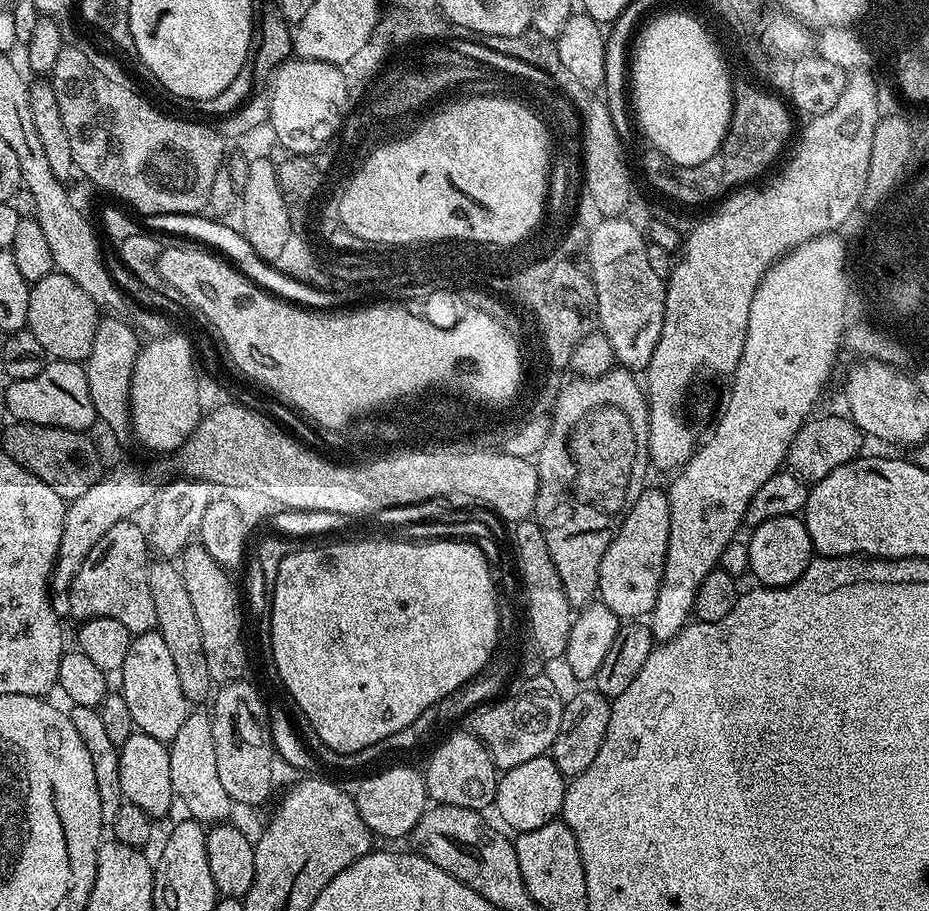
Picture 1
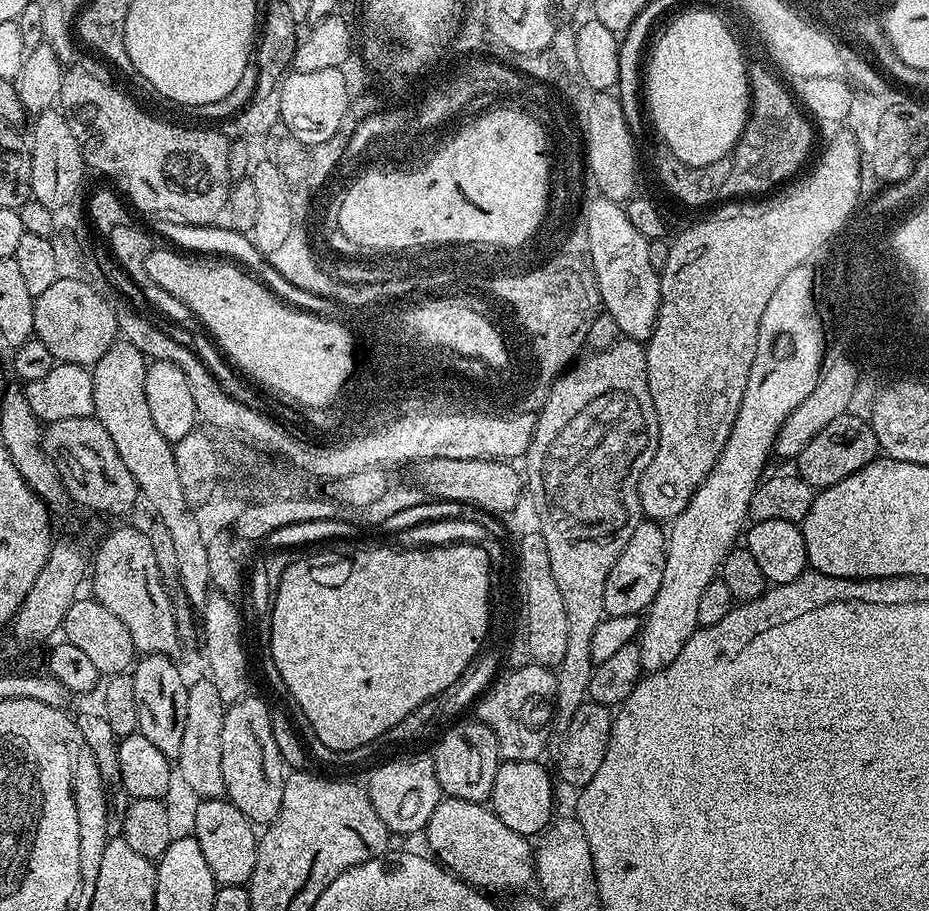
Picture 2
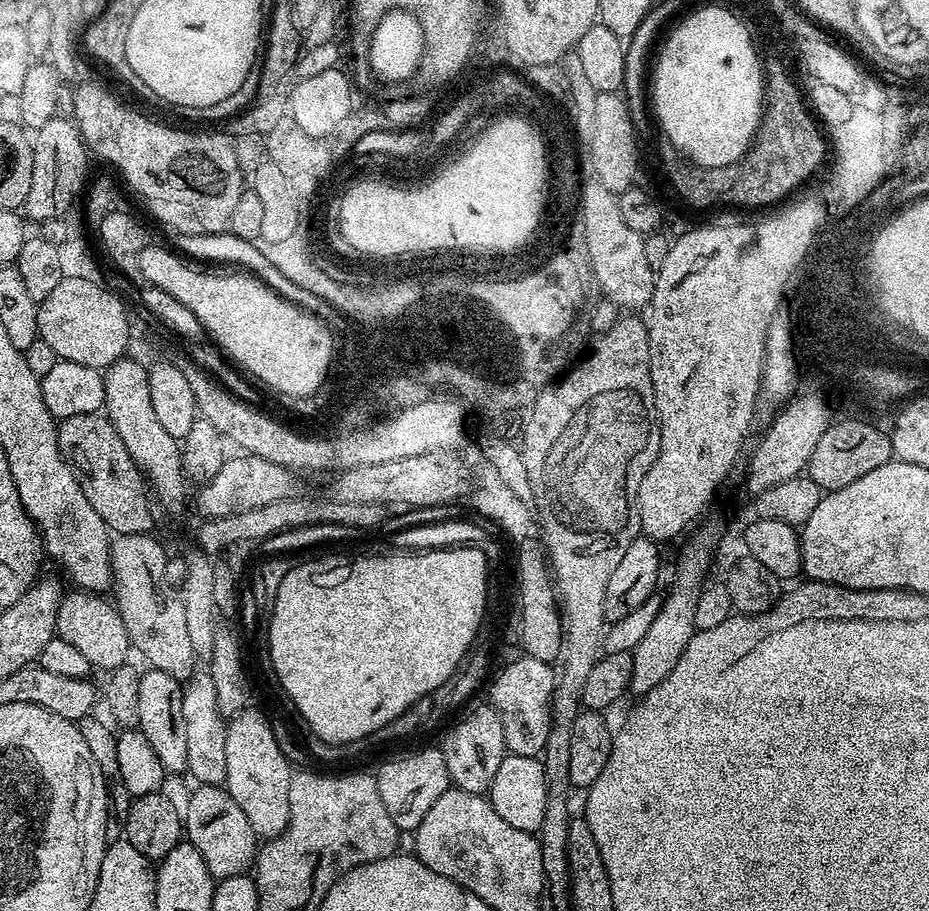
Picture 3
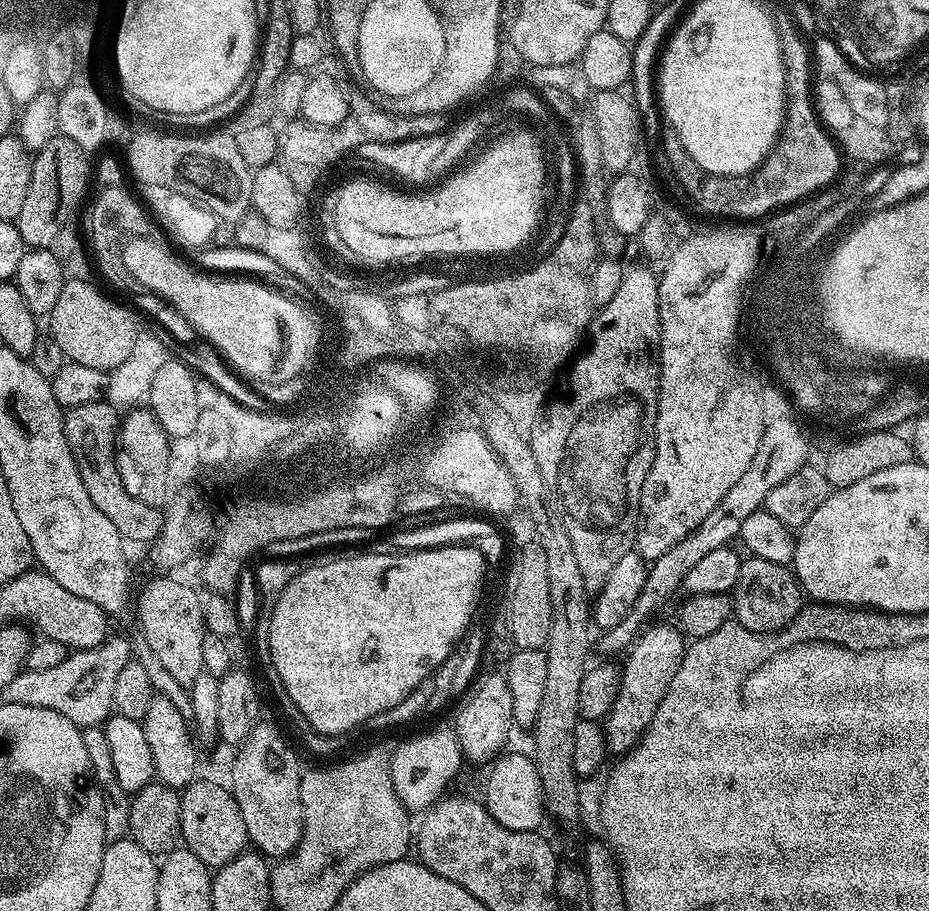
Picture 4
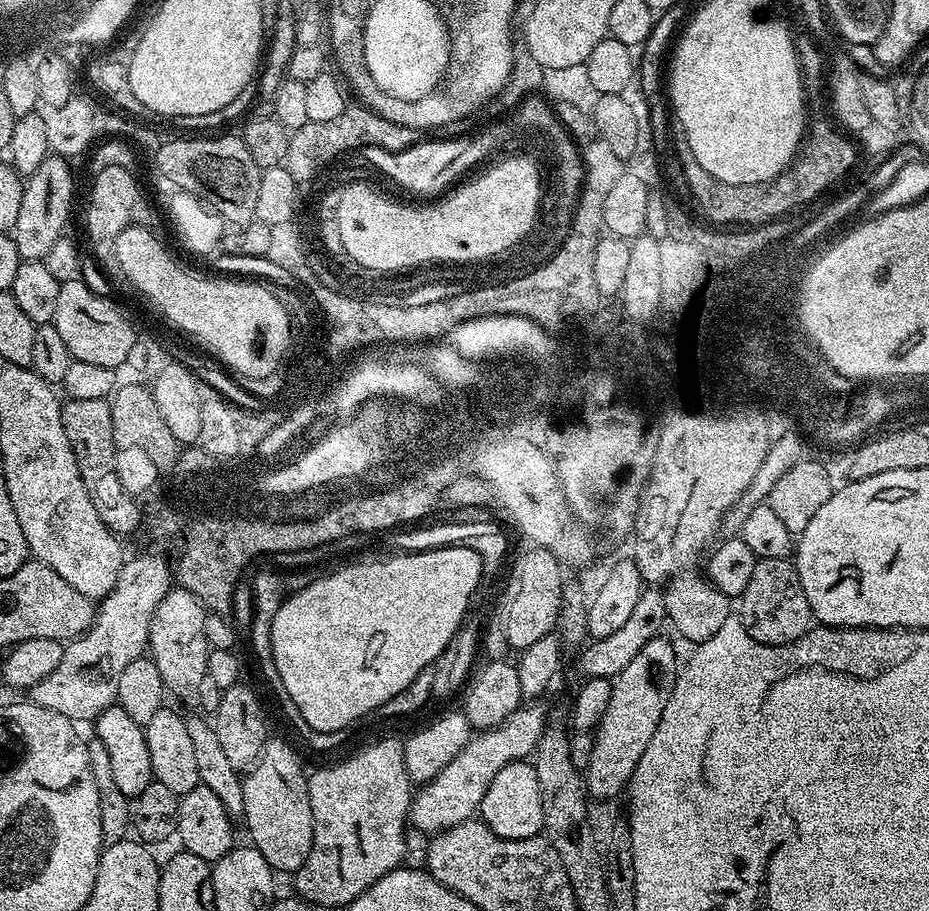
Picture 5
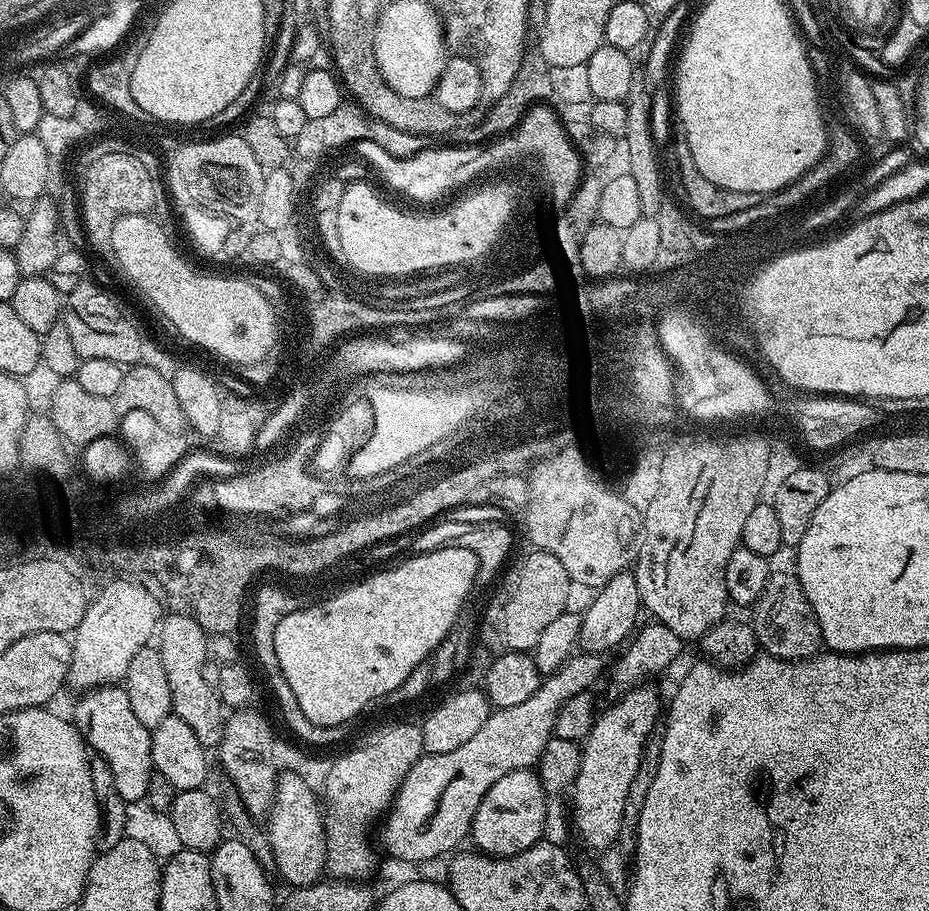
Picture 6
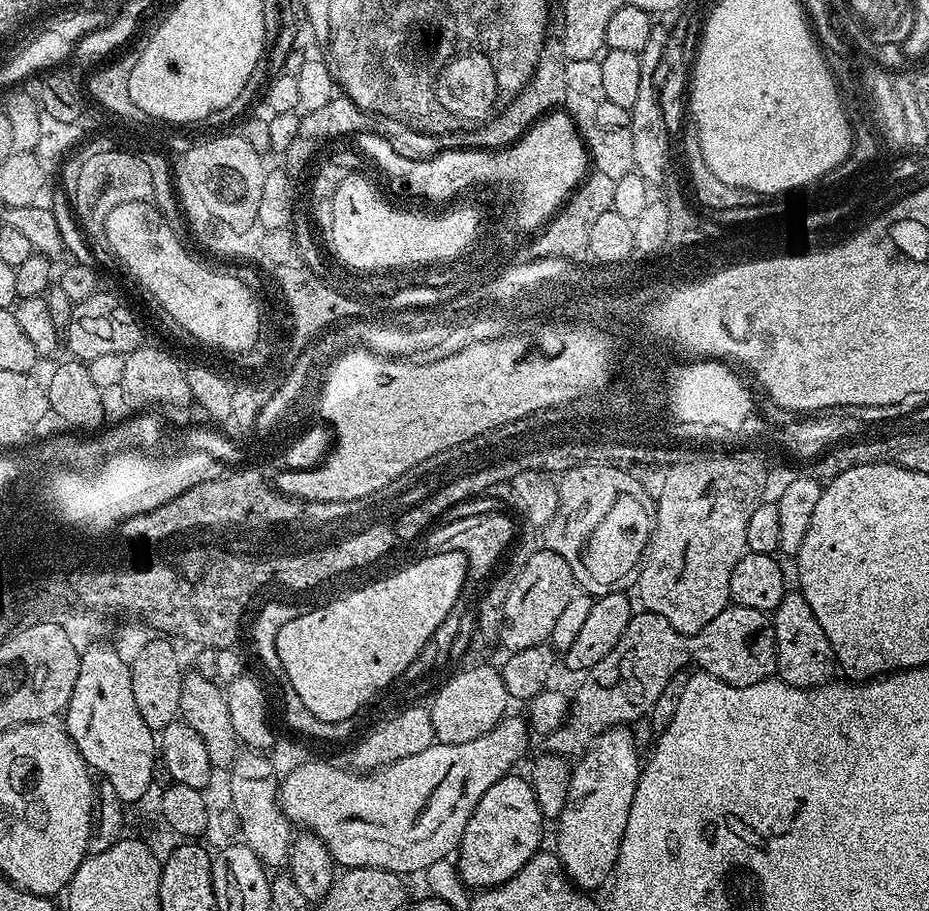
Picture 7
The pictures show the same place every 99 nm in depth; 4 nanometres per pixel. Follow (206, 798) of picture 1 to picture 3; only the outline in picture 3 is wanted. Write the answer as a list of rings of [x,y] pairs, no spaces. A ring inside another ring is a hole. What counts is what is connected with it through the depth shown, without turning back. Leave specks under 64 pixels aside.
[[[193,671],[182,686],[182,714],[186,722],[187,773],[201,784],[223,785],[226,776],[226,734],[227,721],[218,710],[217,694],[211,671]]]

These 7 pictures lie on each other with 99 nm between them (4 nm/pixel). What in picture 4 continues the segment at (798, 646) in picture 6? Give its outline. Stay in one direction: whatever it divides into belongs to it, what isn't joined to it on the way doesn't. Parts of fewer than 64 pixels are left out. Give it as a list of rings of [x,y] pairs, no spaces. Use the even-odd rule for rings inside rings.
[[[754,555],[741,559],[738,582],[730,595],[735,623],[755,632],[779,632],[800,613],[802,607],[802,589],[796,582],[793,569]]]

